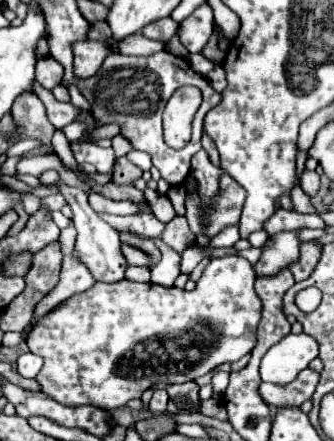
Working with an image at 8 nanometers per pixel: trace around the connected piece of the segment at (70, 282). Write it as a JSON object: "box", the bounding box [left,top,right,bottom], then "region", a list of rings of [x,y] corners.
{"box":[35,223,95,317],"region":[[[71,223],[61,231],[59,243],[61,243],[61,253],[63,253],[63,267],[61,267],[61,279],[57,287],[35,307],[35,317],[45,315],[49,309],[53,309],[57,303],[69,299],[69,295],[83,293],[85,287],[91,289],[95,285],[95,277],[91,271],[73,255],[73,243],[75,243],[75,225]]]}

